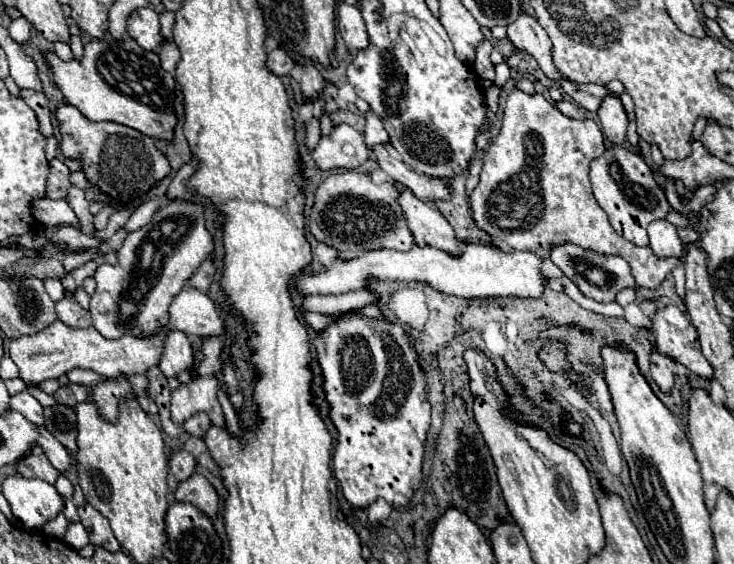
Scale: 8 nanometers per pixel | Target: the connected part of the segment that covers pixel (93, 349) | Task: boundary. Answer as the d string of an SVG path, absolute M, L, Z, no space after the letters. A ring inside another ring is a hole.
M56 319L50 327L46 327L36 335L12 339L8 345L8 355L20 371L18 377L28 387L38 387L46 379L58 379L60 375L76 367L90 369L104 377L116 377L122 373L146 375L150 367L156 367L160 363L166 337L168 337L168 327L162 327L160 331L156 331L156 335L148 335L148 337L124 335L112 341L102 337L96 329L72 329Z

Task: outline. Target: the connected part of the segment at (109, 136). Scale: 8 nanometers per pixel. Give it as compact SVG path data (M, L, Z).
M72 105L58 107L56 119L62 133L62 153L80 159L88 179L122 205L126 205L132 195L146 193L156 181L170 173L168 159L154 147L154 141L132 127L114 121L90 121Z

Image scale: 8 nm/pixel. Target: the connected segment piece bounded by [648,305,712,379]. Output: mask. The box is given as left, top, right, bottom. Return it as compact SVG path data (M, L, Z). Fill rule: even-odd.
M674 305L658 309L652 317L652 345L662 355L682 363L692 373L710 379L712 367L700 351L700 341L690 319Z

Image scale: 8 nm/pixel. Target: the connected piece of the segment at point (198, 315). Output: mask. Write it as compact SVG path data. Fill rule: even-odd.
M184 287L170 305L170 325L186 335L222 335L226 323L208 293Z

